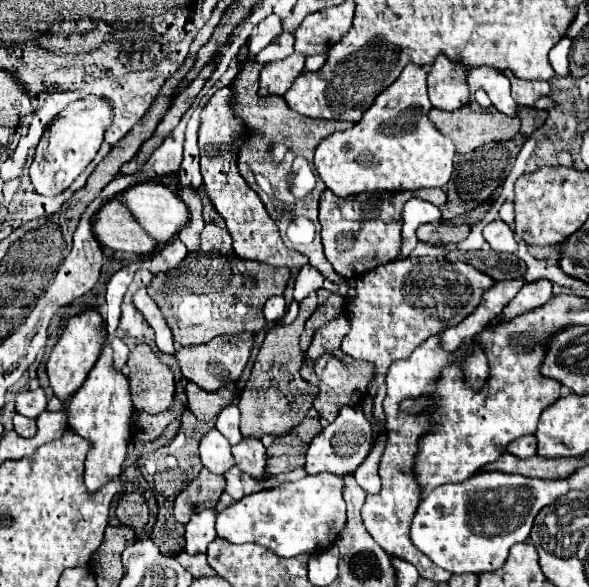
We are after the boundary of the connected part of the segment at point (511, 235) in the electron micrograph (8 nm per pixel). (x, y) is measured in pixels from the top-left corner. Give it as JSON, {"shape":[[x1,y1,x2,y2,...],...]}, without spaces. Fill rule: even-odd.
{"shape":[[494,220,484,228,484,240,496,252,514,253,518,249,515,233,502,220]]}

